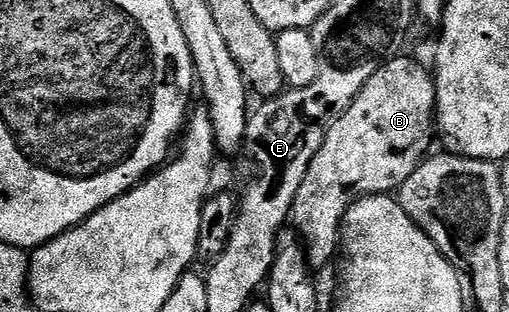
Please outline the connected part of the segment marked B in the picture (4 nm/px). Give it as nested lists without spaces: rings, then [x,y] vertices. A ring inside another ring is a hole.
[[[405,56],[393,57],[363,83],[351,107],[333,121],[323,147],[315,151],[315,159],[303,175],[291,225],[303,238],[310,270],[318,271],[338,256],[341,222],[349,206],[361,197],[396,194],[420,167],[430,152],[429,144],[435,141],[437,86],[430,70],[428,73],[419,62]]]

